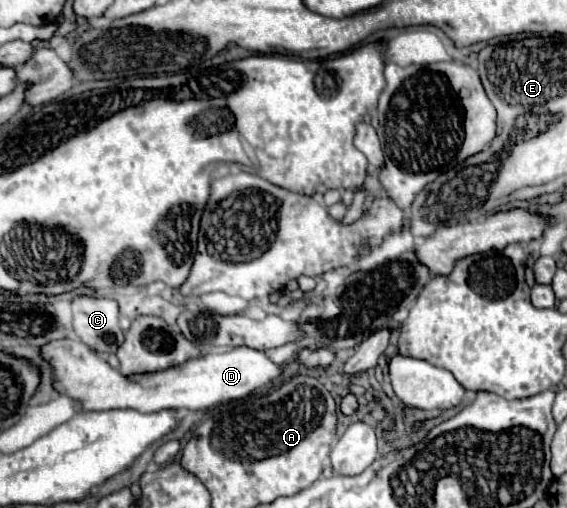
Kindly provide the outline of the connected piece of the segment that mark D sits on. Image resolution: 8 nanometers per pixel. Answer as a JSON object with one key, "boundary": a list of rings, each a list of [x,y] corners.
{"boundary":[[[58,339],[40,347],[44,361],[52,365],[52,385],[58,393],[74,399],[86,411],[106,409],[134,409],[140,413],[156,413],[164,409],[188,409],[200,411],[216,403],[248,397],[258,387],[266,385],[280,375],[280,367],[274,365],[264,353],[248,347],[234,347],[224,353],[208,353],[204,357],[192,357],[176,367],[168,367],[154,373],[122,375],[110,367],[96,351],[88,349],[78,339]]]}

